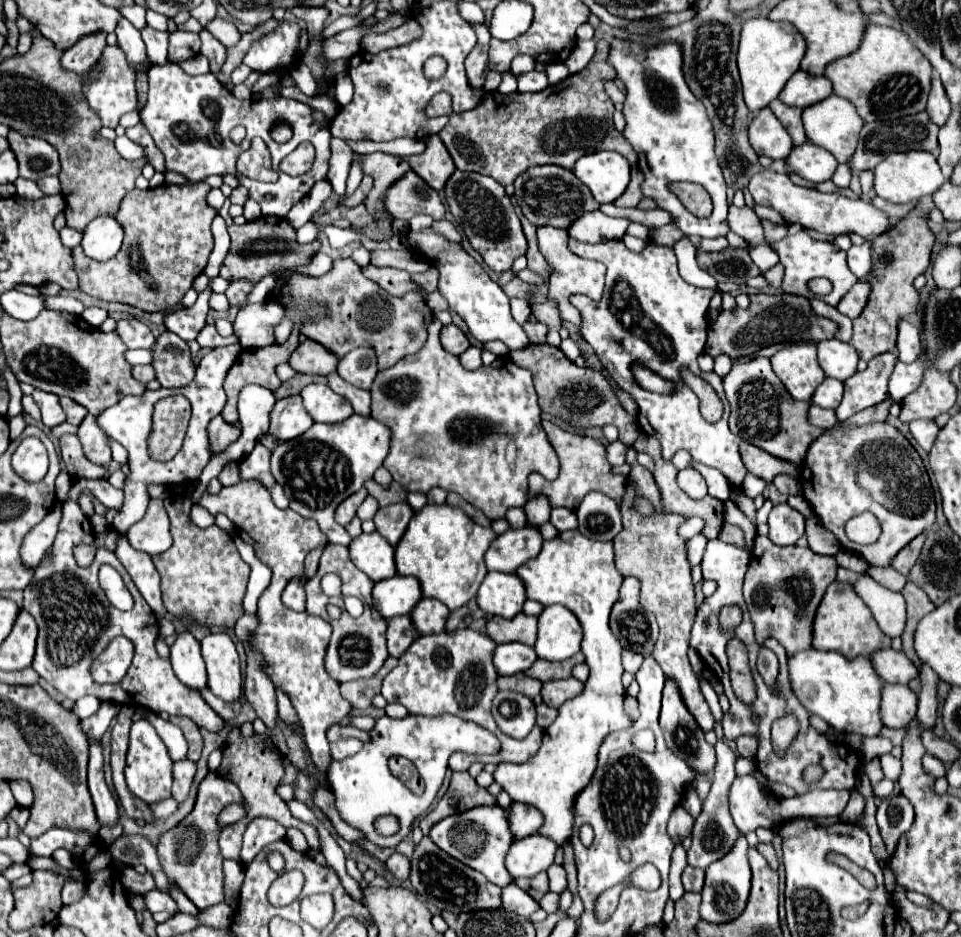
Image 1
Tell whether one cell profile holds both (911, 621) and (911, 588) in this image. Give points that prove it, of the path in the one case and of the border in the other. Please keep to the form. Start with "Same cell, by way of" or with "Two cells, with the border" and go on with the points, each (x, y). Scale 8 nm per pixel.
Same cell, by way of (912, 605)

